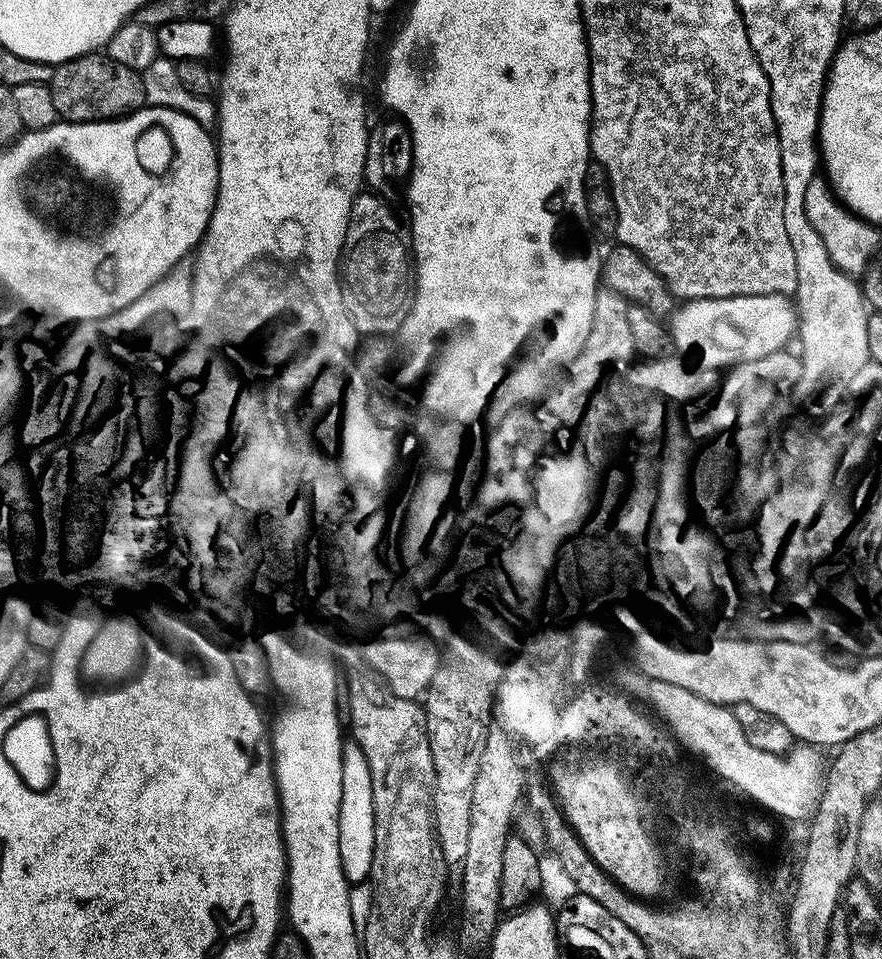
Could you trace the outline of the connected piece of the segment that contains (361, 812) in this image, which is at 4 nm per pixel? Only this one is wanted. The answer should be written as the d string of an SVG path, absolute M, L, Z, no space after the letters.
M354 742L345 743L342 754L342 802L338 806L338 855L342 858L342 870L346 874L349 885L363 885L371 877L374 862L374 786L370 778L370 766L366 762L366 754L362 754L362 750Z

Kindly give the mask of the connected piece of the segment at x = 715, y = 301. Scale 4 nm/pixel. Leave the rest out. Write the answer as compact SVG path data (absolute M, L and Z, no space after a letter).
M787 295L731 296L730 298L706 298L695 301L696 308L696 356L701 365L709 370L732 368L749 364L752 360L766 358L766 354L787 349L788 339L798 332L798 312Z

